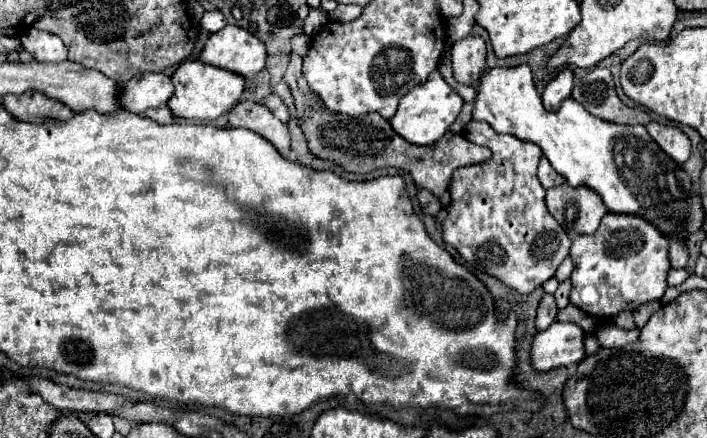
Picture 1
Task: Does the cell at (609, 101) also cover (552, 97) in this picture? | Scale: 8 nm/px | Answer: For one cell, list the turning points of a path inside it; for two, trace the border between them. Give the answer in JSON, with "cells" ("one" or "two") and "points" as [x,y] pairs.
{"cells":"two","points":[[571,98],[572,89],[574,88],[575,78],[577,76]]}

